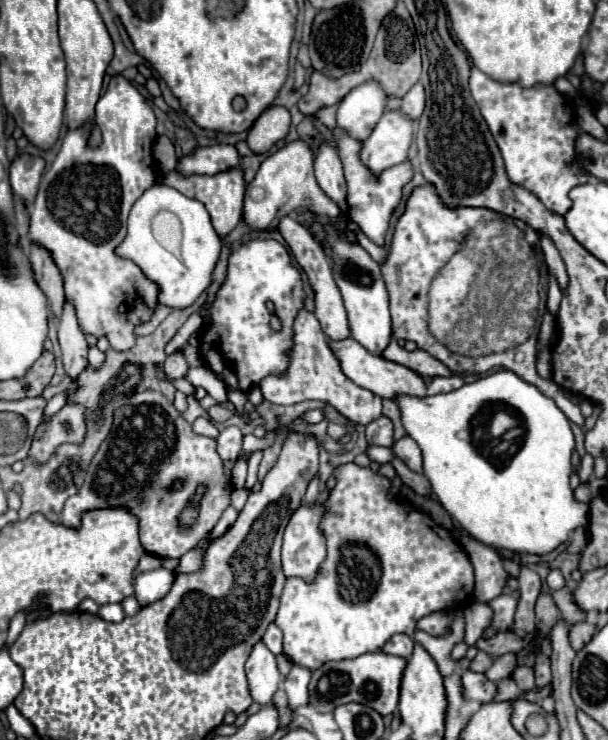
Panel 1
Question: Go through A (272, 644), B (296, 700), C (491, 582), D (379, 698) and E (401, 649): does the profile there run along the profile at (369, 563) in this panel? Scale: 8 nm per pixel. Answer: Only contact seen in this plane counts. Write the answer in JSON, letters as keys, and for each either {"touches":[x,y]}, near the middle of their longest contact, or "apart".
{"A":{"touches":[282,635]},"B":{"touches":[303,667]},"C":{"touches":[471,565]},"D":{"touches":[347,658]},"E":{"touches":[393,635]}}

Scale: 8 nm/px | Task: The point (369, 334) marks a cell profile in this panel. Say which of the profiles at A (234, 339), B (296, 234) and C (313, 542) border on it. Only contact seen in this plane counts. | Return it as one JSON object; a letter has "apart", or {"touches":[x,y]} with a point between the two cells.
{"A":"apart","B":{"touches":[338,288]},"C":"apart"}

